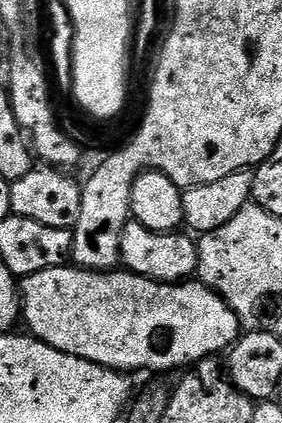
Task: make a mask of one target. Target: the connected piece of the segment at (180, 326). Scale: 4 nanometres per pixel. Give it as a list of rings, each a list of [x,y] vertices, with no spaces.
[[[65,263],[47,269],[38,271],[34,275],[23,278],[22,281],[22,321],[28,324],[27,332],[35,337],[37,341],[44,341],[50,347],[62,351],[66,355],[74,355],[78,359],[86,359],[90,363],[98,363],[107,369],[117,371],[129,371],[128,369],[153,369],[156,373],[164,373],[167,369],[180,369],[191,367],[196,362],[207,357],[216,357],[225,351],[231,350],[232,346],[240,340],[242,336],[242,322],[240,316],[229,307],[213,289],[207,289],[201,285],[199,280],[189,279],[183,283],[169,283],[167,281],[151,281],[137,273],[127,271],[97,271],[95,269],[82,269],[73,267]]]

